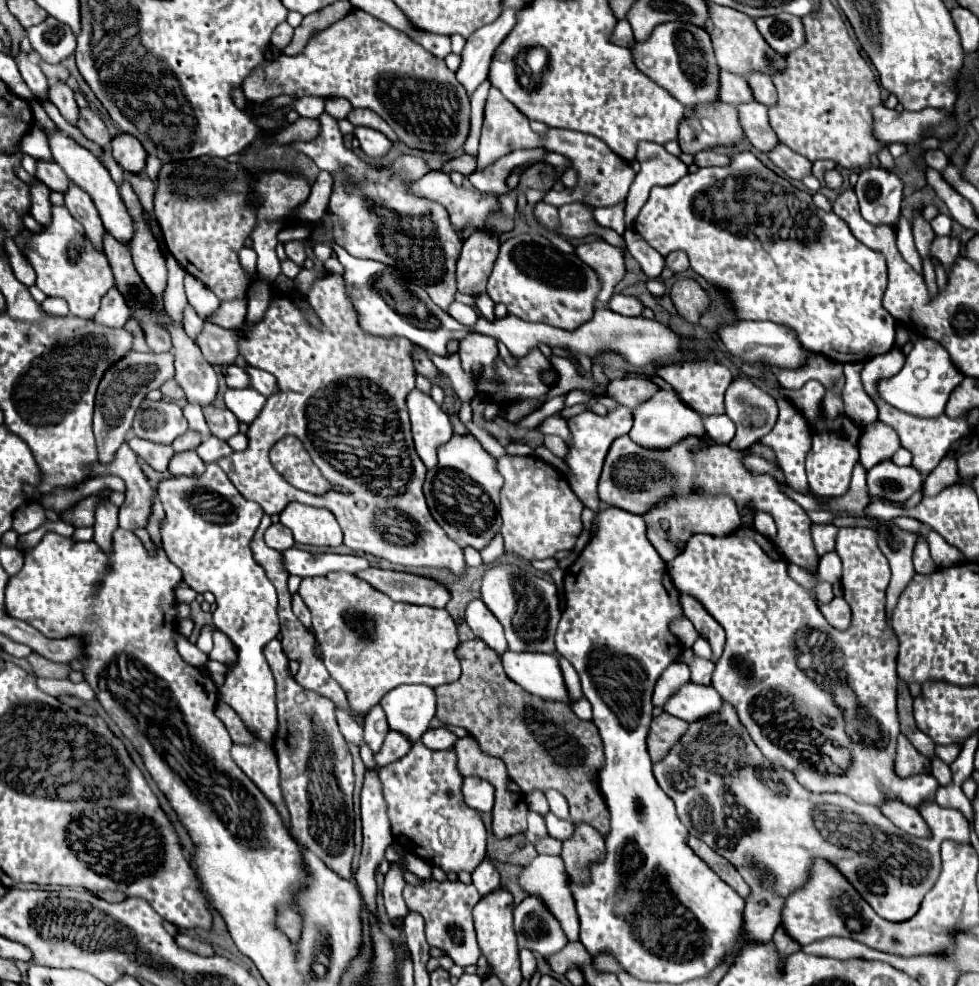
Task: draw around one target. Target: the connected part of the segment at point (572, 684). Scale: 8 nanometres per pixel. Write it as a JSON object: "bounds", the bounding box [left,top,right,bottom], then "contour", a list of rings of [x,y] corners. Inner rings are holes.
{"bounds":[559,657,584,700],"contour":[[[559,657],[560,668],[562,668],[562,674],[564,674],[564,682],[566,682],[566,688],[568,688],[568,694],[572,700],[580,700],[584,694],[582,694],[582,688],[580,688],[580,678],[576,674],[576,670],[572,668],[572,665],[564,657]]]}

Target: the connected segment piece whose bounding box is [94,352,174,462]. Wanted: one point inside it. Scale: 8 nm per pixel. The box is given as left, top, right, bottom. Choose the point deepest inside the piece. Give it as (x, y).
(123, 387)

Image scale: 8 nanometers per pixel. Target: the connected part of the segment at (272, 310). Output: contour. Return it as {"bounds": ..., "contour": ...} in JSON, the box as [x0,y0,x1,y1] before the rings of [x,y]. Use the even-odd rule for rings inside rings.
{"bounds":[218,274,466,578],"contour":[[[326,274],[314,284],[306,298],[320,316],[324,324],[322,330],[312,328],[304,320],[300,310],[294,306],[292,294],[278,292],[276,286],[272,286],[272,302],[264,318],[252,328],[240,328],[240,332],[244,334],[240,342],[240,354],[250,366],[270,372],[278,380],[278,392],[268,398],[260,416],[250,424],[250,430],[246,434],[248,448],[244,452],[234,452],[228,458],[220,458],[218,466],[228,474],[238,492],[246,500],[258,502],[266,514],[280,514],[288,502],[302,502],[316,508],[328,508],[342,528],[344,544],[348,548],[372,554],[376,558],[386,558],[402,566],[442,568],[454,574],[456,578],[462,578],[466,574],[464,552],[456,542],[452,542],[446,536],[446,532],[432,518],[422,492],[422,482],[426,480],[426,466],[416,454],[410,418],[406,410],[406,394],[410,394],[416,380],[416,346],[406,338],[380,338],[362,332],[360,326],[354,322],[354,308],[346,298],[344,280],[338,274]],[[284,436],[300,438],[300,442],[306,446],[306,452],[320,468],[322,476],[330,484],[346,488],[348,494],[328,490],[322,496],[314,496],[290,486],[282,478],[282,474],[274,470],[268,456],[272,446]]]}

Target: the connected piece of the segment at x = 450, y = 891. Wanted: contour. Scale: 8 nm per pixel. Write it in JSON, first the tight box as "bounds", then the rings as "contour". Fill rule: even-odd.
{"bounds":[404,880,482,968],"contour":[[[428,880],[424,886],[406,886],[404,888],[404,900],[408,904],[408,910],[416,910],[426,920],[426,940],[430,946],[436,946],[444,950],[454,964],[466,968],[478,962],[480,948],[476,942],[474,922],[472,922],[472,908],[478,904],[482,896],[478,894],[474,884],[462,884],[458,882],[436,882]]]}

